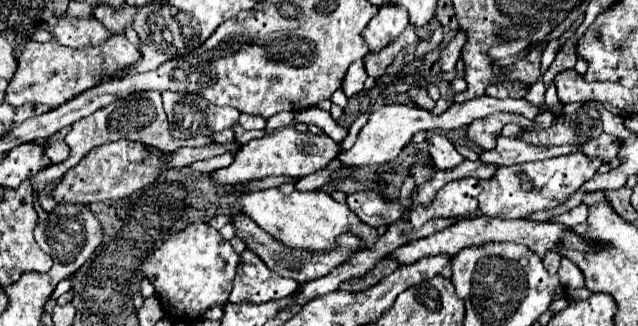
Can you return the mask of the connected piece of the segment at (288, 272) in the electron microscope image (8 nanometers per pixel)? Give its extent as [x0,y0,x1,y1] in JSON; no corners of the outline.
[233,215,359,283]

